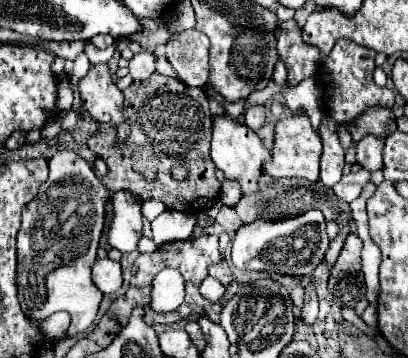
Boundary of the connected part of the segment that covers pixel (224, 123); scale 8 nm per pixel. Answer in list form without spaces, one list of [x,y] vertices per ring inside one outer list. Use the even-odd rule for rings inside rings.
[[[217,115],[213,117],[213,139],[211,139],[211,159],[225,173],[225,177],[241,183],[243,193],[255,193],[261,175],[261,165],[271,159],[271,151],[263,145],[255,131],[239,123],[235,117]]]

